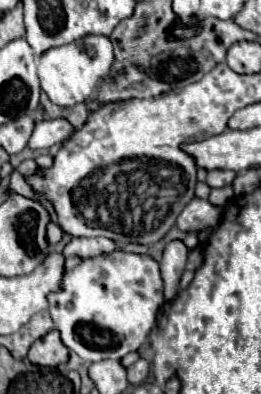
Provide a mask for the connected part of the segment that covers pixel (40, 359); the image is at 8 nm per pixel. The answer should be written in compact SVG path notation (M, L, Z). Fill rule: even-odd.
M49 331L45 337L37 339L29 349L29 361L43 367L57 367L61 363L67 363L69 351L63 347L59 339L59 331Z

